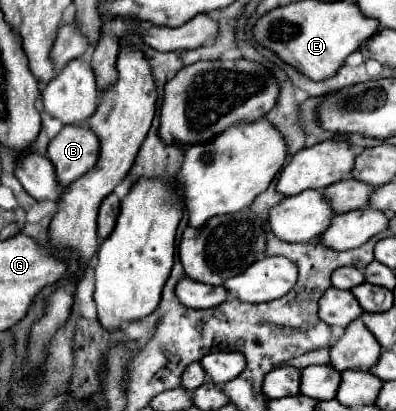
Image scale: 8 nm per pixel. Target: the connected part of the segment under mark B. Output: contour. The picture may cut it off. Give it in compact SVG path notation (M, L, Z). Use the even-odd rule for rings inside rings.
M64 126L48 144L48 158L56 168L62 186L72 184L84 172L94 168L100 152L100 140L88 126Z

